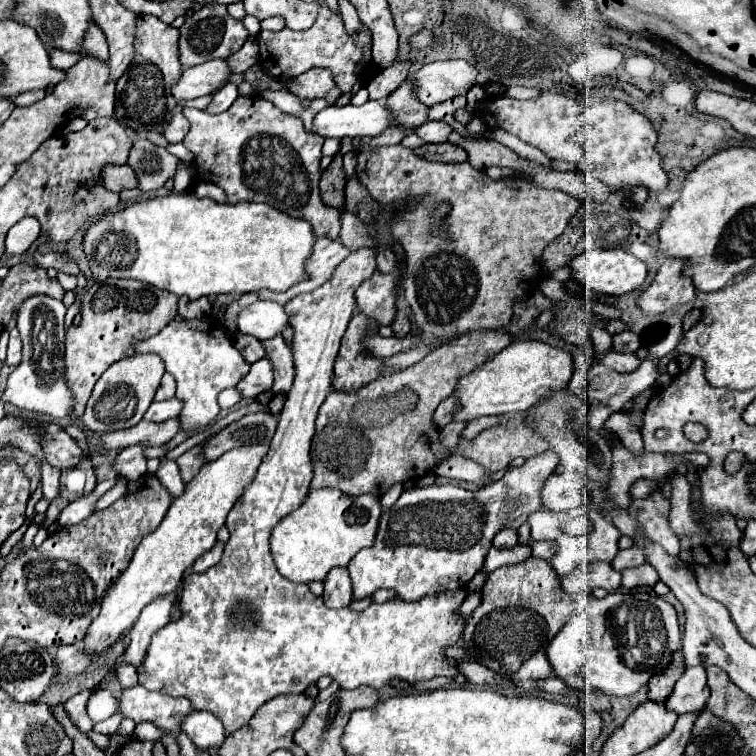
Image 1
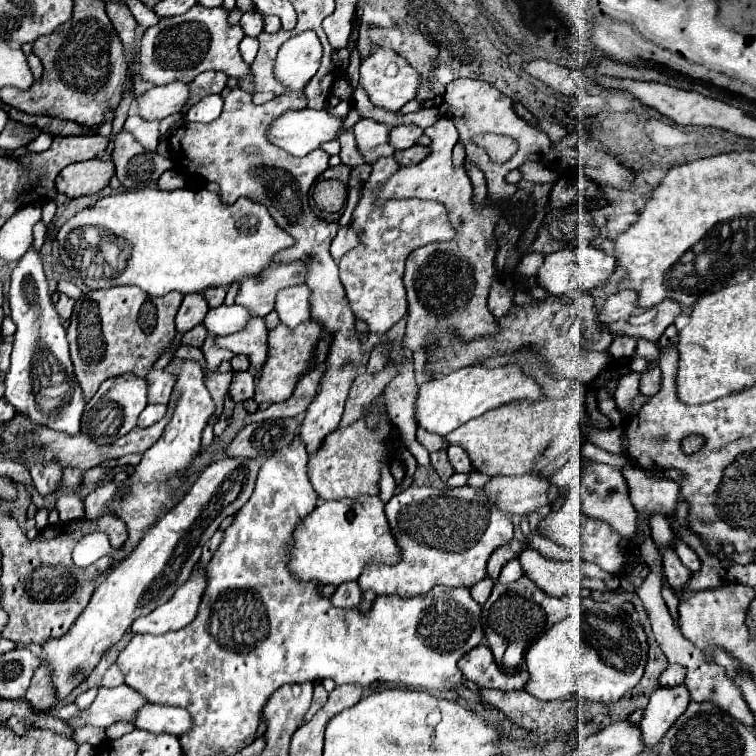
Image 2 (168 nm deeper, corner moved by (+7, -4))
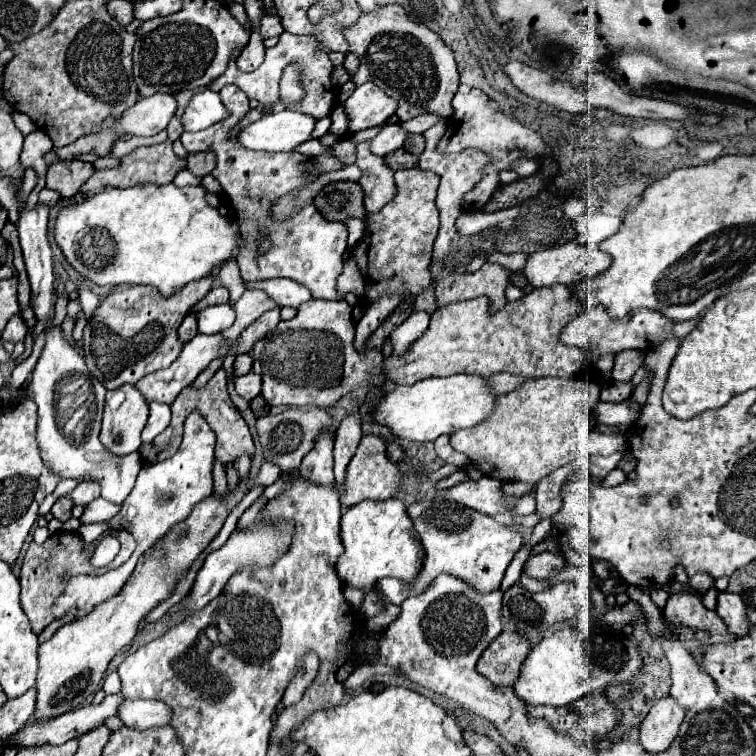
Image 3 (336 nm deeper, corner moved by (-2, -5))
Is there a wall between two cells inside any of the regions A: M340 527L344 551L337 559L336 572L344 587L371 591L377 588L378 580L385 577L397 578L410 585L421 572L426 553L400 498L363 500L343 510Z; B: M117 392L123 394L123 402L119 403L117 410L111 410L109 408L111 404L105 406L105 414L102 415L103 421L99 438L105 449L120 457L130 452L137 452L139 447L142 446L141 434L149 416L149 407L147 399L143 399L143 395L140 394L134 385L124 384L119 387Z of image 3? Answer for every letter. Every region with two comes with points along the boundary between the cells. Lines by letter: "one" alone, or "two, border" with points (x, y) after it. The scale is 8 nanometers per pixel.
A: one
B: one

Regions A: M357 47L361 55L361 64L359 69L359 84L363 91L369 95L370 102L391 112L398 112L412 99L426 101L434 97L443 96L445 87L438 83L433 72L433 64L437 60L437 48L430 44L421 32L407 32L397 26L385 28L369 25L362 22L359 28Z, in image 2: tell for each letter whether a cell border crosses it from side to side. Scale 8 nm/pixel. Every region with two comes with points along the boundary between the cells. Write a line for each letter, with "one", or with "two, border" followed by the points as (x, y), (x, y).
A: two, border (361, 58), (368, 54), (374, 45), (394, 50), (419, 75), (420, 82), (415, 98)

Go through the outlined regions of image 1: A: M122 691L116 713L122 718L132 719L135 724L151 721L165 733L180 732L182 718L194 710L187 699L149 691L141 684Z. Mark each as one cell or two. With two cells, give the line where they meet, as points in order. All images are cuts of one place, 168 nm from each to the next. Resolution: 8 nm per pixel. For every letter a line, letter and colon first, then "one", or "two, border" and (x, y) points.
A: one

